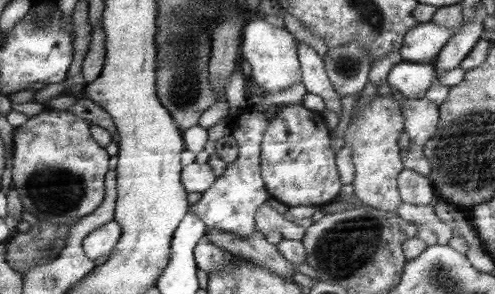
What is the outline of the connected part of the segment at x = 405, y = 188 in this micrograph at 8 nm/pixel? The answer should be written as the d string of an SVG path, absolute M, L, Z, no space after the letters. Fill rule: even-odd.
M411 169L401 171L399 191L401 199L411 205L428 206L437 196L431 179Z

